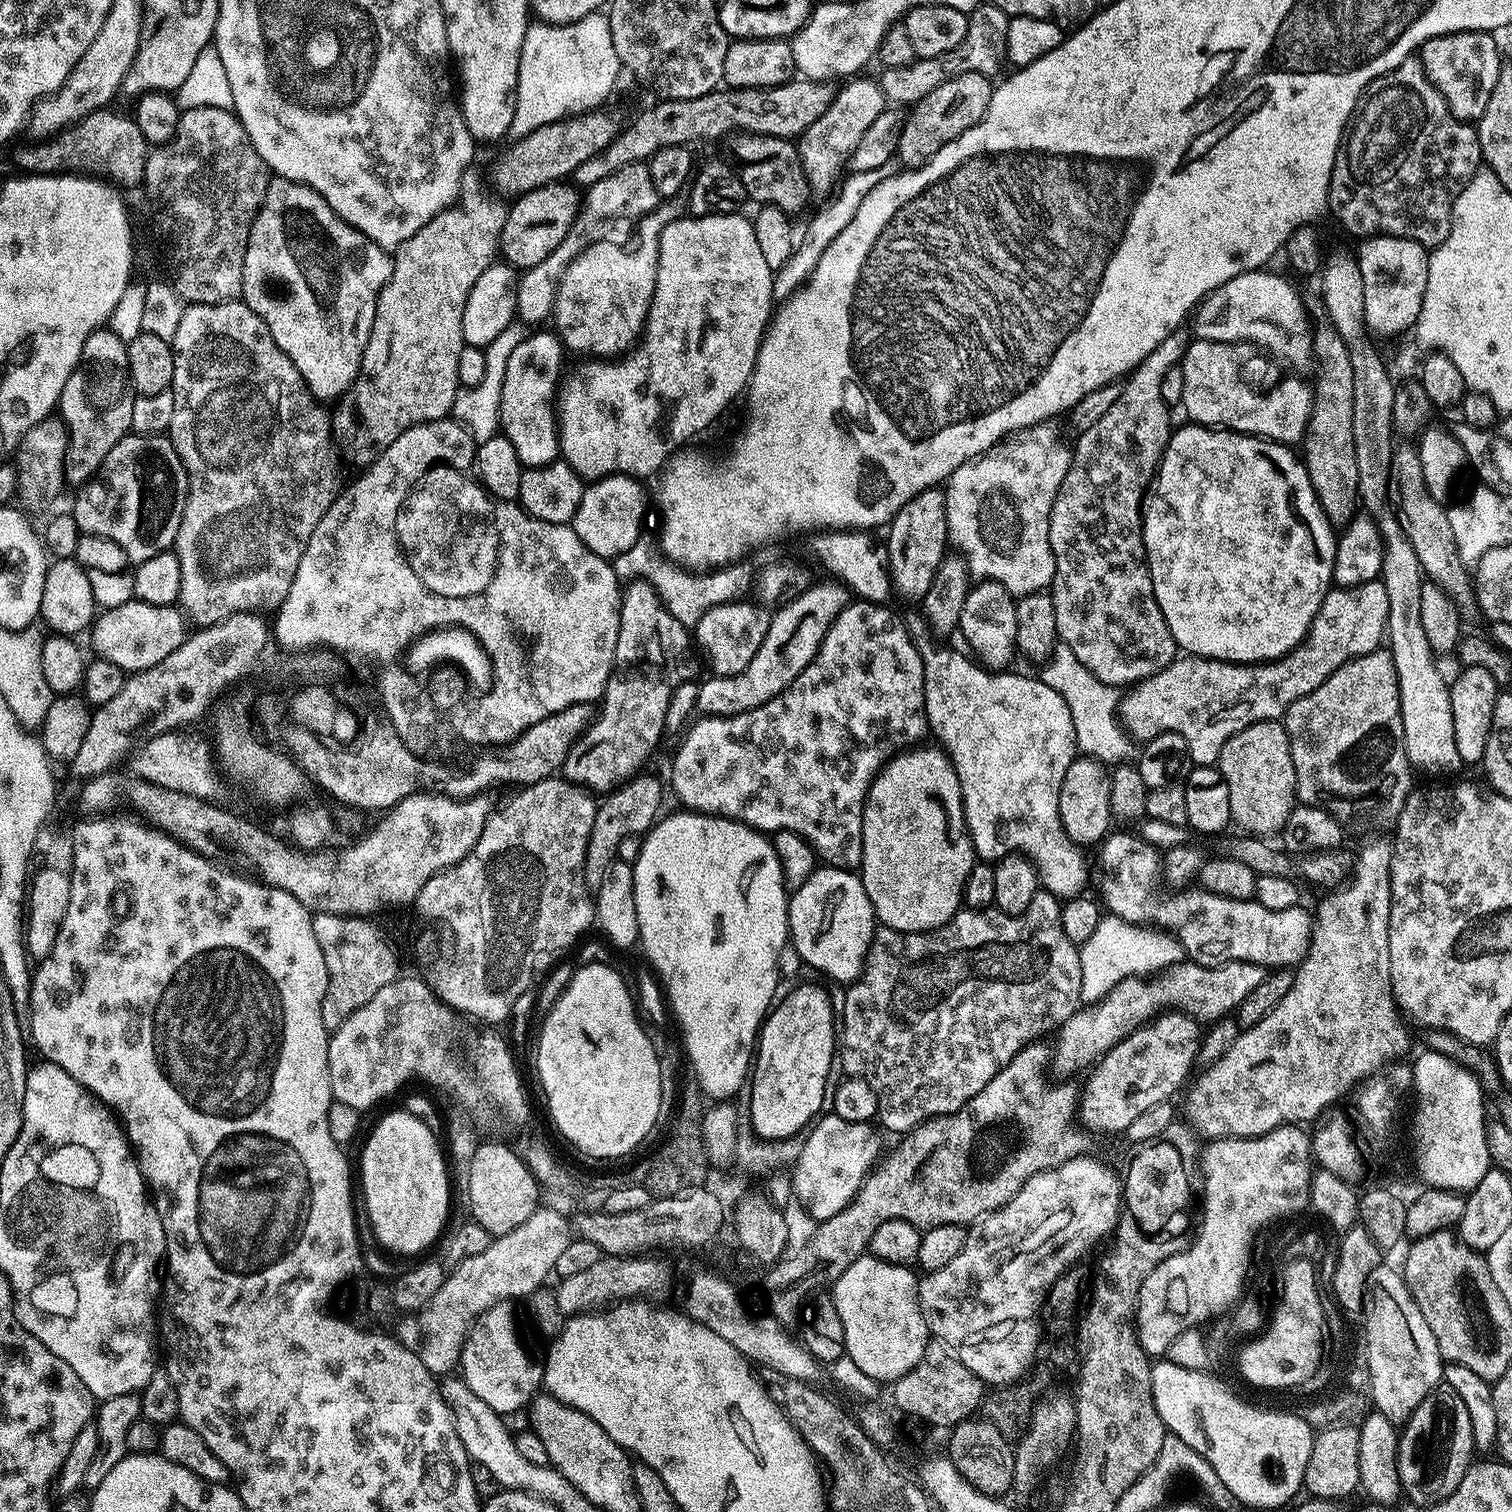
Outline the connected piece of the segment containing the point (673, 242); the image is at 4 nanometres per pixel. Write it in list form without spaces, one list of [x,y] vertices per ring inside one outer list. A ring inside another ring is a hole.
[[[731,212],[721,216],[694,216],[685,214],[680,219],[670,222],[666,230],[662,230],[662,238],[658,246],[658,270],[656,271],[656,285],[650,302],[648,317],[644,323],[644,331],[640,333],[638,343],[631,350],[623,353],[619,358],[588,358],[585,364],[580,364],[572,373],[565,375],[558,384],[558,399],[555,401],[556,422],[560,437],[560,456],[565,464],[585,481],[600,480],[604,476],[613,476],[620,472],[624,476],[655,477],[664,465],[685,447],[684,440],[692,440],[699,432],[704,432],[728,407],[736,395],[743,393],[752,376],[756,365],[756,354],[764,334],[768,329],[768,322],[774,311],[774,297],[772,294],[772,278],[774,269],[766,266],[764,255],[758,247],[758,238],[754,238],[754,226],[751,219],[740,212]]]

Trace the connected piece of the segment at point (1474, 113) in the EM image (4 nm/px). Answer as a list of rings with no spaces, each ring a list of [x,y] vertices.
[[[1451,32],[1445,36],[1430,38],[1419,49],[1418,58],[1422,62],[1428,81],[1442,94],[1446,106],[1454,115],[1465,122],[1479,121],[1498,74],[1502,57],[1496,49],[1497,37],[1491,32]]]

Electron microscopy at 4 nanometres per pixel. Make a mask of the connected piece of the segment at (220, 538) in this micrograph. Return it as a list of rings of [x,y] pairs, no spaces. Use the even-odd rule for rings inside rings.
[[[240,300],[221,304],[188,304],[182,314],[182,320],[178,322],[178,334],[174,334],[170,343],[174,354],[174,378],[170,389],[174,394],[174,418],[170,418],[166,435],[188,472],[188,497],[174,545],[178,566],[182,570],[179,607],[183,615],[191,623],[193,620],[193,625],[196,626],[218,624],[239,612],[259,613],[264,610],[260,608],[279,609],[290,590],[290,582],[294,582],[294,574],[298,574],[298,562],[302,562],[302,554],[306,550],[306,542],[310,542],[310,534],[314,534],[314,526],[318,526],[322,514],[330,510],[342,487],[342,452],[334,439],[330,412],[313,396],[308,385],[304,383],[302,374],[298,374],[294,362],[290,362],[290,358],[278,346],[278,342],[274,342],[266,322],[262,322],[262,318],[254,314],[249,305]]]

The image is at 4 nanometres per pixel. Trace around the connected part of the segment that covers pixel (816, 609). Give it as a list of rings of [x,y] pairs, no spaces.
[[[813,583],[802,594],[779,605],[771,613],[766,638],[762,638],[762,646],[758,646],[754,658],[750,658],[750,666],[733,676],[709,675],[709,680],[700,684],[697,709],[704,716],[736,716],[782,694],[782,690],[786,690],[790,682],[810,666],[830,626],[850,602],[849,589],[843,583],[835,583]]]

